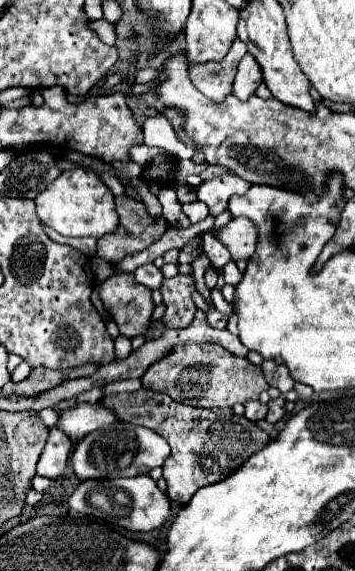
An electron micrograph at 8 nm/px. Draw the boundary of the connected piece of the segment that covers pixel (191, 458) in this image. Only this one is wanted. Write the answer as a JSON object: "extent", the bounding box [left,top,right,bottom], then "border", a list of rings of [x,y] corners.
{"extent":[101,388,269,506],"border":[[[141,388],[131,394],[107,396],[101,402],[115,410],[119,420],[145,426],[169,442],[171,456],[163,464],[163,478],[167,480],[167,496],[183,506],[193,498],[197,488],[231,476],[251,454],[259,452],[269,442],[269,436],[245,416],[235,416],[231,410],[219,410],[217,418],[217,410],[191,408],[173,402],[163,392]]]}

